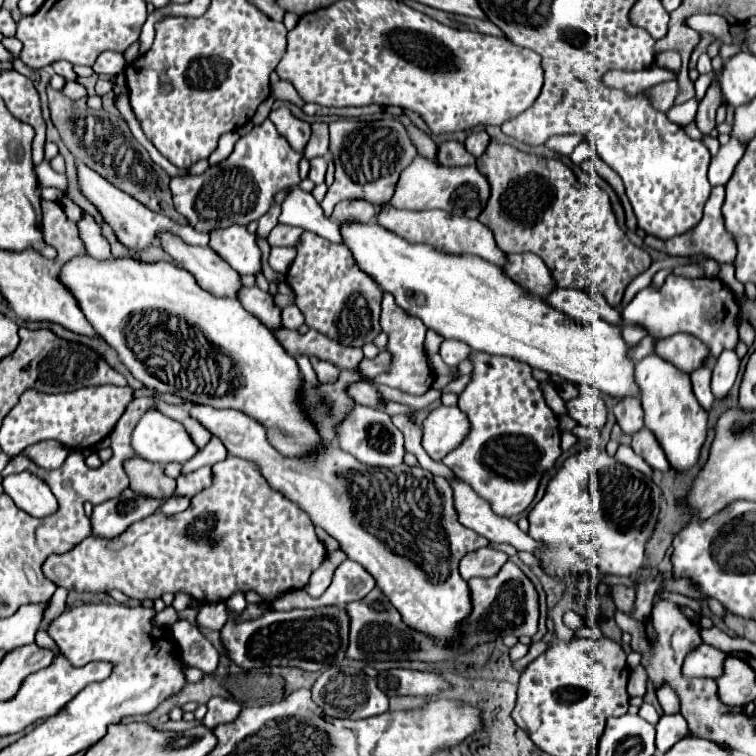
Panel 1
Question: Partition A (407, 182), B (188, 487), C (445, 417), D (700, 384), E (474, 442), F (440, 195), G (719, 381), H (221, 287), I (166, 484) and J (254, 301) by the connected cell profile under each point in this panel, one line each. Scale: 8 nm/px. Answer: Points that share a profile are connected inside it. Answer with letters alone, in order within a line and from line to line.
A F
B
C
D
E
G
H
I
J

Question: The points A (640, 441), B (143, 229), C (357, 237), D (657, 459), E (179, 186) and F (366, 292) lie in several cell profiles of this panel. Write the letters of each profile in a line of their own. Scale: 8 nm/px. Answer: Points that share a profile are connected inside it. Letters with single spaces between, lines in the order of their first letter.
A D
B
C
E
F

